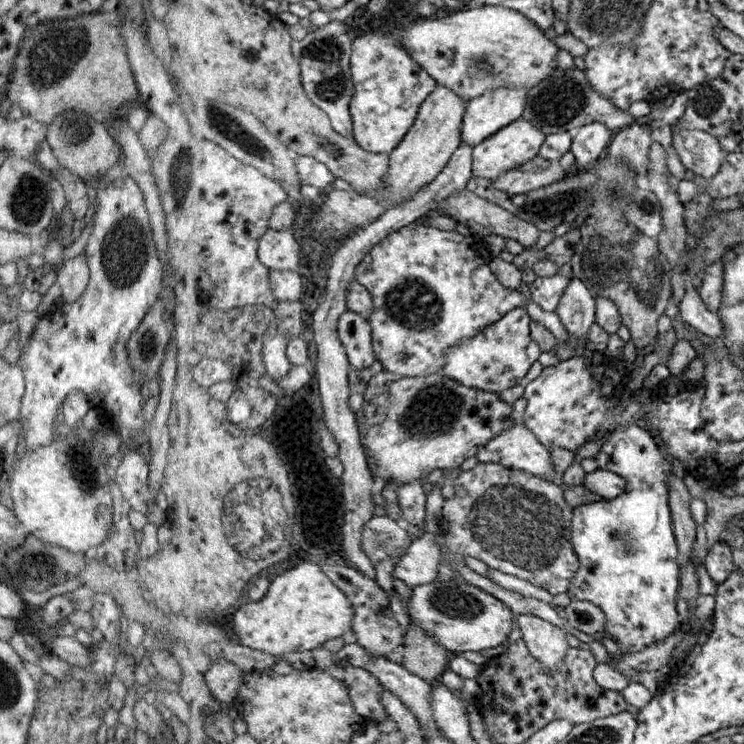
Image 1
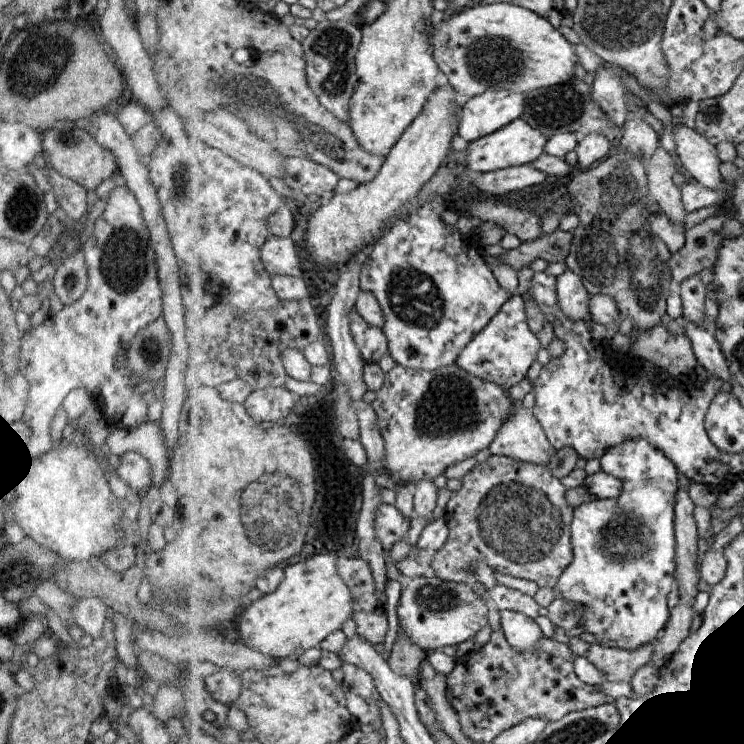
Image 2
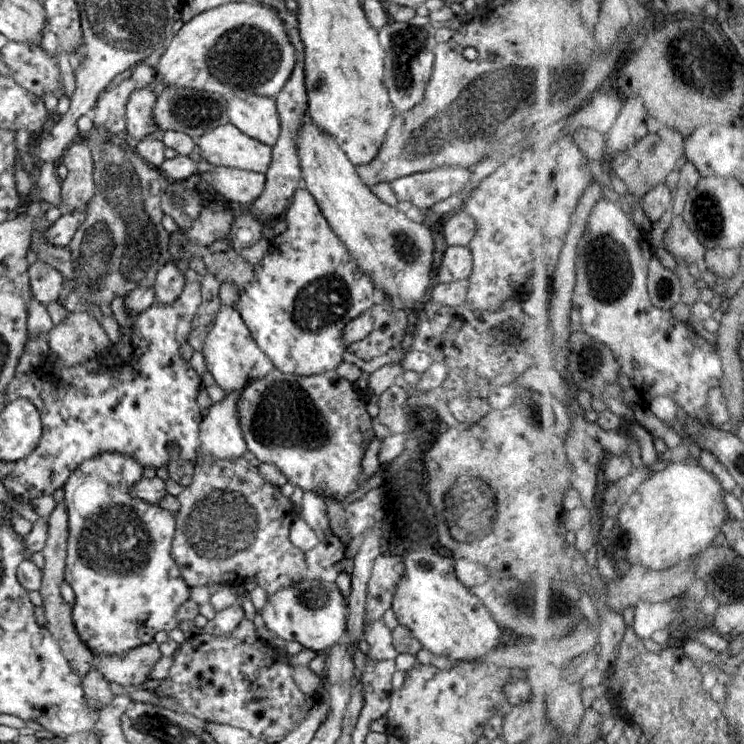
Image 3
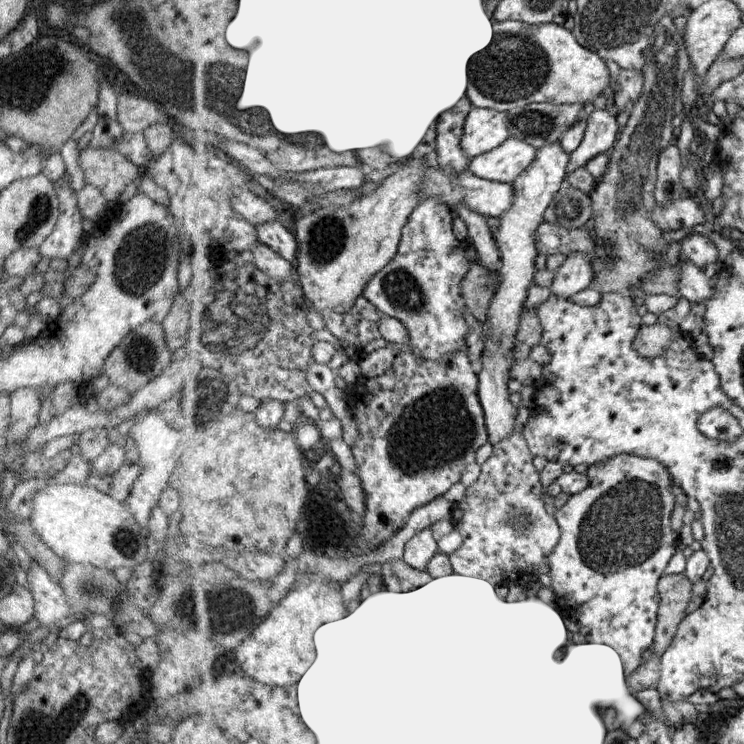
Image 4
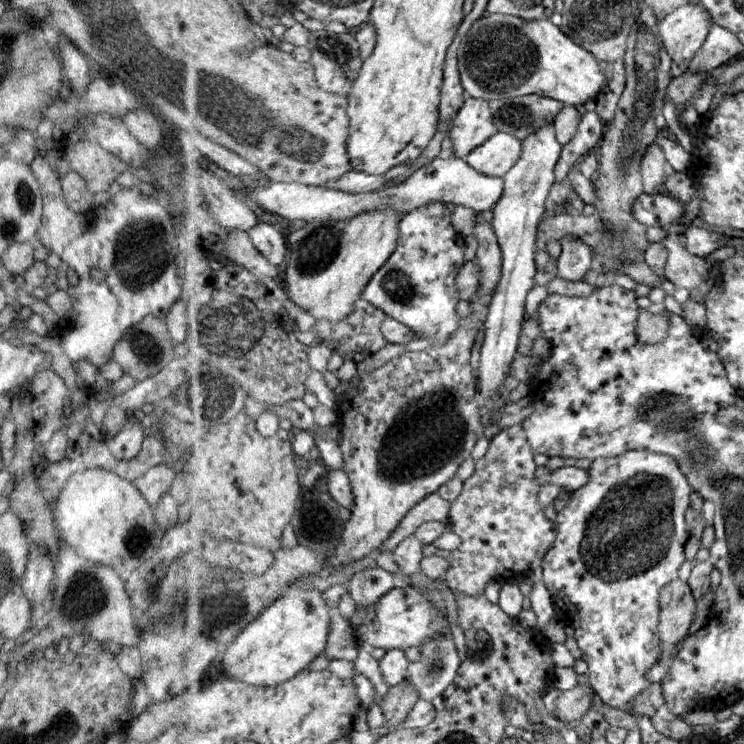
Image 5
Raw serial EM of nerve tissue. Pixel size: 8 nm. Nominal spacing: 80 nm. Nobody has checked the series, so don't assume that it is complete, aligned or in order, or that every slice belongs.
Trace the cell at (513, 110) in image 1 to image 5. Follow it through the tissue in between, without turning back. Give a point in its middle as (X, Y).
(473, 124)

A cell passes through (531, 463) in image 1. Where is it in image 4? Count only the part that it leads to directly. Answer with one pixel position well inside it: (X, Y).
(534, 188)

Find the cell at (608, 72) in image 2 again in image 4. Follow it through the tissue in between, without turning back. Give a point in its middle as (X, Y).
(599, 135)

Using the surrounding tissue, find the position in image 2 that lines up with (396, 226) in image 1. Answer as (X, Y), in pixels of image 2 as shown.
(395, 225)

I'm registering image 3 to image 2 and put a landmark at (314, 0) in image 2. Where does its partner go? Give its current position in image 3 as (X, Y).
(426, 0)

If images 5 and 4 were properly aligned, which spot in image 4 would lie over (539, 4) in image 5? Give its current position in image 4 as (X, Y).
(551, 11)

